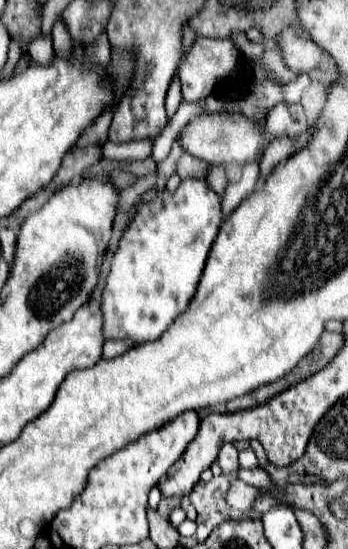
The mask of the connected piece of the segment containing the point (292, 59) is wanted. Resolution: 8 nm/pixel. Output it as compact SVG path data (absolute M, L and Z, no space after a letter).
M288 25L284 31L280 31L280 35L276 35L276 43L282 51L286 67L292 69L294 73L306 73L318 67L322 49L316 43L298 37L294 25Z

